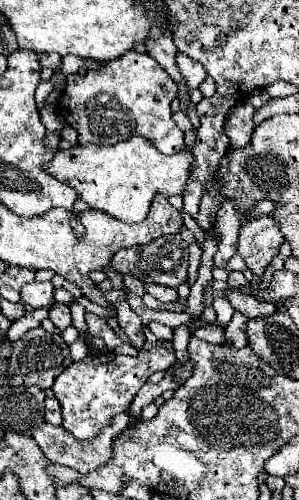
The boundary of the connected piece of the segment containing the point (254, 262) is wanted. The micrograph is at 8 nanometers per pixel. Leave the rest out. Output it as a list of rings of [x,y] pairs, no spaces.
[[[259,216],[247,220],[239,230],[239,248],[237,252],[247,262],[247,268],[253,274],[263,274],[271,258],[279,252],[283,244],[283,234],[275,226],[271,216]]]

